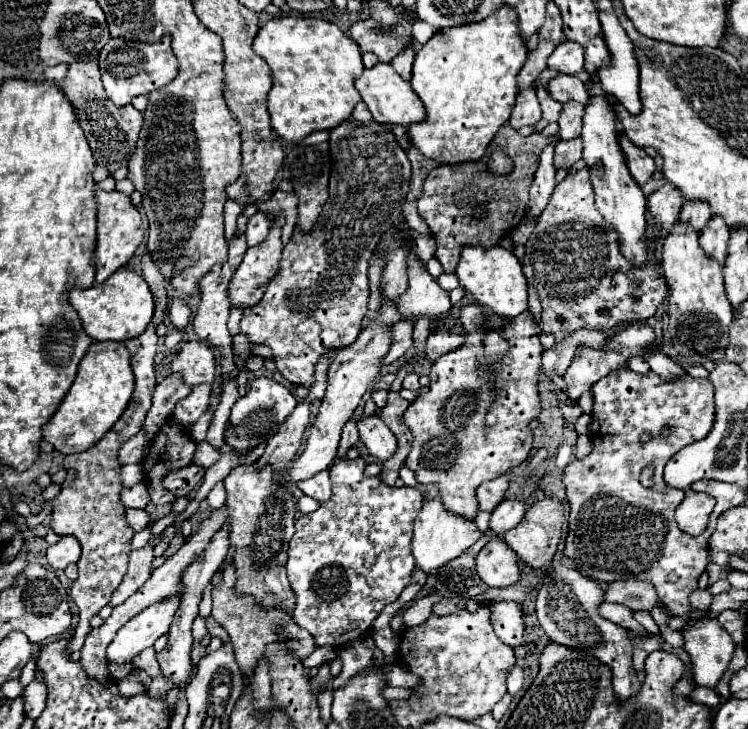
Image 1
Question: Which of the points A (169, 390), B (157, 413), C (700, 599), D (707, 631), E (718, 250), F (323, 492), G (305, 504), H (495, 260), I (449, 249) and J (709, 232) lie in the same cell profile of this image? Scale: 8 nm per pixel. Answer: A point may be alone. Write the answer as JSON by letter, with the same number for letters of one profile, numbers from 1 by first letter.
{"A":1,"B":1,"C":2,"D":3,"E":4,"F":5,"G":6,"H":7,"I":8,"J":4}

